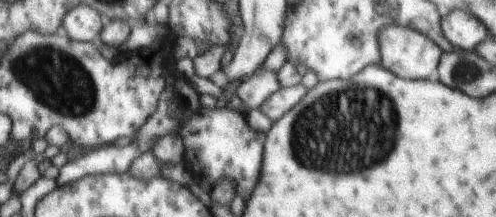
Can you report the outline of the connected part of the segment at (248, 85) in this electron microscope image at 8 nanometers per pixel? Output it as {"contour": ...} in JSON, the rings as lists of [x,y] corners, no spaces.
{"contour":[[[260,67],[241,81],[235,95],[249,110],[259,109],[262,102],[280,88],[277,73]]]}

